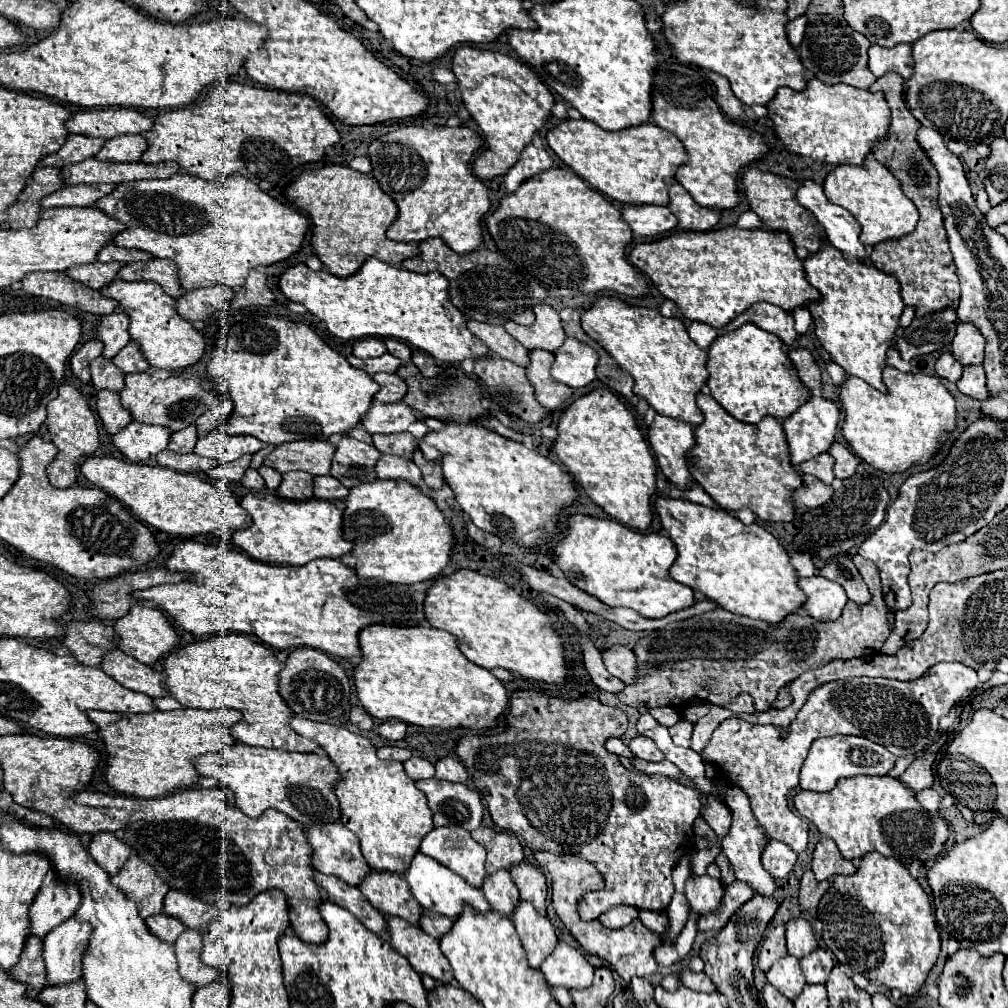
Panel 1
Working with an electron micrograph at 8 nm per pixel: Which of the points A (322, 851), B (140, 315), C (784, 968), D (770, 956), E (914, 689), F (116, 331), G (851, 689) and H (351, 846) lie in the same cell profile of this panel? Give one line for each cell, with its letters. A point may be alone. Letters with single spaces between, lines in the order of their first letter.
A H
B
C
D
E G
F

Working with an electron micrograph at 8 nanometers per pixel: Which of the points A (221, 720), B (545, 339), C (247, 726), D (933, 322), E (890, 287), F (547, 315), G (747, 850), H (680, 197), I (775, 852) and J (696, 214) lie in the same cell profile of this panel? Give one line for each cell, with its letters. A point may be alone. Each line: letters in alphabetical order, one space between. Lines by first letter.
A
B F
C
D
E
G
H J
I

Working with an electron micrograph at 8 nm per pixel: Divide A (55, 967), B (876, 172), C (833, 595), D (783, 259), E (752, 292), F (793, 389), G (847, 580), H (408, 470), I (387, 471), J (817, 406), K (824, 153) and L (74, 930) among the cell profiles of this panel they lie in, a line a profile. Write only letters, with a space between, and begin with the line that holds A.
A L
B
C
D E
F
G
H I
J
K

